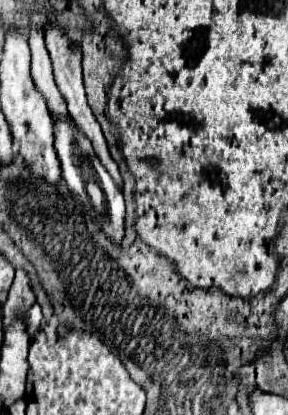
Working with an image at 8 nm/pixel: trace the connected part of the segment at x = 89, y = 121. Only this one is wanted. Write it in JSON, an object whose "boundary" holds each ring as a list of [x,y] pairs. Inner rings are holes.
{"boundary":[[[48,24],[46,26],[46,48],[50,52],[50,58],[52,58],[52,66],[54,66],[54,78],[56,78],[56,84],[68,104],[68,112],[72,116],[72,120],[76,122],[78,130],[82,130],[82,134],[86,134],[86,138],[90,138],[92,146],[94,146],[94,154],[98,154],[98,160],[102,162],[102,166],[106,166],[108,174],[114,178],[114,182],[118,182],[118,188],[122,188],[122,176],[118,172],[118,164],[112,160],[110,152],[108,152],[108,146],[106,146],[106,138],[100,130],[100,124],[96,122],[88,102],[86,102],[86,94],[84,94],[84,84],[82,84],[82,54],[80,50],[74,50],[72,44],[68,42],[68,38],[64,38],[62,30],[58,26],[52,26]]]}

